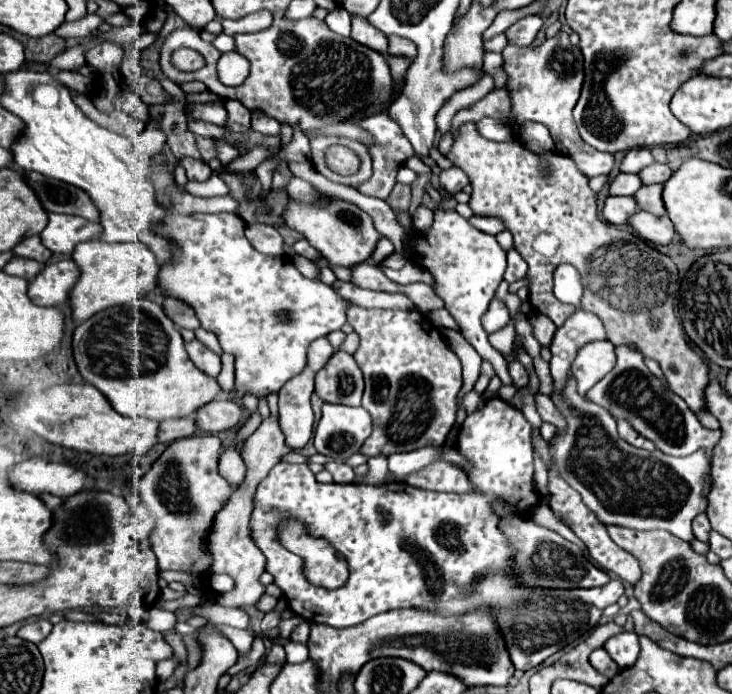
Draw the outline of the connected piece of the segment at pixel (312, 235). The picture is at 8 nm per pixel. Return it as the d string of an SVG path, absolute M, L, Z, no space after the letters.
M323 195L323 201L319 203L303 203L289 197L283 211L283 219L289 229L301 233L325 259L341 267L353 267L357 263L367 261L381 237L365 211L361 211L353 203L329 195Z

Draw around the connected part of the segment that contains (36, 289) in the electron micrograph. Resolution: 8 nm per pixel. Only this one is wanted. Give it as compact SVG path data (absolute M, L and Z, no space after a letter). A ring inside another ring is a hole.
M63 259L59 263L49 263L31 283L29 283L29 299L35 305L51 307L69 301L69 293L77 283L81 271L71 259Z

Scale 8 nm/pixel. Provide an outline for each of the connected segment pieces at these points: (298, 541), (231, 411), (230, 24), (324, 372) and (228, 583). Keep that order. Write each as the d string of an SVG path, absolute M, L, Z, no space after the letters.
M283 521L279 525L279 539L283 547L304 560L304 573L309 581L325 589L345 585L349 573L347 561L327 541L307 535L307 529L297 521Z
M229 399L211 401L203 409L199 409L195 415L199 429L209 431L209 433L219 433L225 429L241 427L247 417L249 413L237 401L229 401Z
M261 10L256 13L247 15L239 21L229 21L229 19L221 19L223 25L223 33L225 35L235 35L237 33L252 33L268 28L272 21L273 16L269 11Z
M335 351L315 377L315 391L325 403L361 405L363 375L349 353Z
M213 574L210 578L210 584L218 594L229 592L235 587L233 579L227 574Z

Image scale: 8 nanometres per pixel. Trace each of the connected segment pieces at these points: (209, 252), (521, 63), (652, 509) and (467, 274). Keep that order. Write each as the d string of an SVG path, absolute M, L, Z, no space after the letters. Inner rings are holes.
M171 213L155 225L155 233L169 237L169 241L177 245L173 257L159 273L159 287L165 297L175 297L193 307L201 327L215 333L223 351L235 357L237 397L243 397L247 391L257 397L279 391L305 367L309 343L341 329L347 321L347 301L343 297L339 297L329 285L303 277L289 259L259 253L247 241L245 223L235 213Z
M559 31L555 37L543 41L537 47L517 47L507 45L503 49L505 55L505 71L509 73L509 89L511 89L511 103L513 113L511 117L517 123L523 121L537 121L543 123L555 141L565 145L569 151L569 157L577 163L577 167L587 175L607 175L611 173L615 165L615 157L609 153L599 153L597 149L591 149L577 131L577 125L573 121L573 107L579 99L581 85L583 85L583 55L581 49L571 45L569 35L565 31Z
M577 305L577 311L555 331L551 343L551 375L555 379L553 403L565 415L569 427L565 433L553 437L553 455L559 475L583 497L583 503L599 517L605 525L621 525L639 531L665 529L683 541L693 539L691 521L695 515L707 509L707 497L703 495L711 487L711 463L705 451L697 451L689 457L669 457L659 449L643 451L623 443L617 435L617 423L601 405L585 401L575 387L575 379L569 375L571 361L575 359L581 345L595 340L605 340L606 331L599 317L587 313ZM611 499L613 513L611 513Z
M437 205L433 209L431 227L419 235L409 237L409 251L411 259L431 273L433 291L443 299L445 309L457 321L463 337L477 349L483 359L493 363L497 377L505 385L511 385L507 361L497 349L491 347L491 343L487 341L487 331L481 325L481 317L495 297L495 289L499 287L505 273L505 251L501 249L497 239L475 229L455 209L443 209L441 205Z

